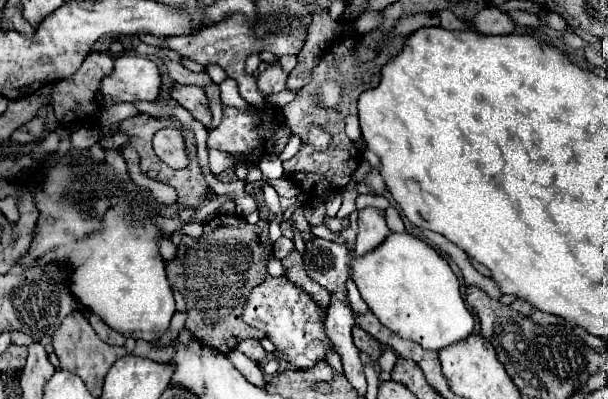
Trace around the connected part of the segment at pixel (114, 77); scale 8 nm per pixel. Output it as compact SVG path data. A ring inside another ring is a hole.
M124 55L114 61L112 75L102 81L102 103L154 103L162 89L162 75L154 61L138 55Z

